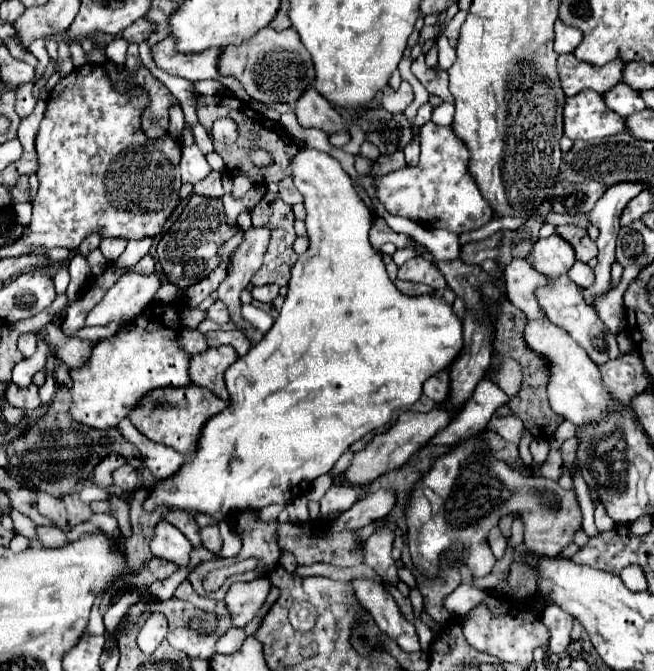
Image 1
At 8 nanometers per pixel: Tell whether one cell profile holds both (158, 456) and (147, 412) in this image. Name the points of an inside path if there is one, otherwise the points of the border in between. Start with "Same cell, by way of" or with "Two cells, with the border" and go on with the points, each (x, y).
Two cells, with the border (127, 418), (145, 437), (148, 437), (155, 443), (172, 447), (187, 459)

